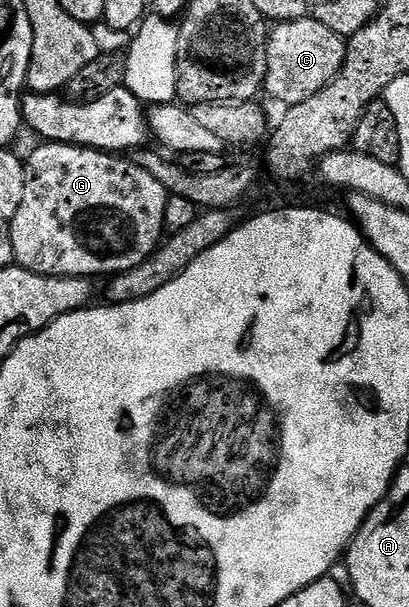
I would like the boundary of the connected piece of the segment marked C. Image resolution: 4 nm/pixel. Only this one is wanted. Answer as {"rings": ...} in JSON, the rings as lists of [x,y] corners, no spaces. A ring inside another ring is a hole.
{"rings":[[[311,16],[297,18],[293,22],[278,22],[272,27],[269,34],[269,43],[263,46],[263,90],[269,93],[277,102],[282,102],[282,107],[288,108],[307,100],[307,96],[315,96],[315,92],[322,90],[328,82],[341,70],[345,59],[343,40],[331,28],[319,24]]]}

